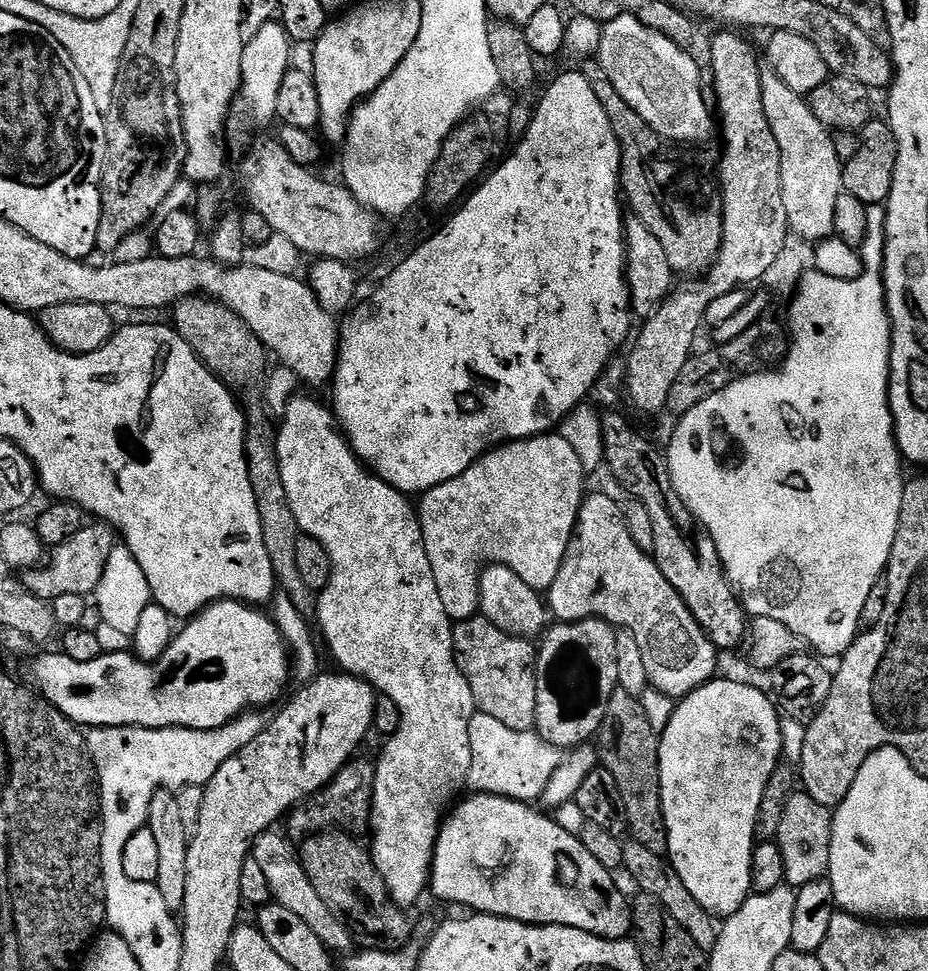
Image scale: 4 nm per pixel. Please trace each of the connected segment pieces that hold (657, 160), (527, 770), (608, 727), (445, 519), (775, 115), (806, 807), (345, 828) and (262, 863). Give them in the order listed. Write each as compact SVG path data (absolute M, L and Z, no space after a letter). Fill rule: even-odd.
M588 58L583 61L582 71L586 82L590 82L590 90L598 94L598 102L602 102L602 110L606 110L606 118L610 118L610 126L614 130L614 138L618 138L620 147L620 186L623 199L632 209L631 215L637 216L652 233L665 250L670 266L684 278L700 278L711 268L720 252L722 244L722 226L724 225L724 194L718 179L717 153L707 152L704 146L677 146L649 126L614 90L614 82L602 70L599 59Z
M476 712L470 722L472 761L467 787L473 793L505 796L506 799L536 802L541 799L546 784L562 759L561 749L547 744L535 731L519 732L502 726L490 714Z
M617 691L606 706L606 718L598 733L598 756L602 766L614 774L622 803L626 805L626 824L631 839L642 842L646 850L664 856L668 850L666 822L660 797L660 738L646 718L639 699L628 692Z
M545 434L531 436L529 440L509 440L501 443L477 458L466 470L462 470L458 478L450 478L450 482L442 482L419 497L418 515L422 526L422 538L426 542L426 558L430 558L430 570L434 570L434 582L438 582L438 595L442 598L442 606L446 606L446 614L453 622L468 620L471 616L477 615L480 607L480 573L487 565L501 564L514 570L514 574L518 574L518 578L522 578L522 582L526 582L526 586L533 588L536 593L543 593L550 587L554 578L558 576L558 570L566 558L568 546L572 543L576 531L576 519L580 516L580 505L584 503L586 495L584 476L586 469L582 466L582 462L578 462L574 446L570 446L570 442L566 442L566 438L562 438L559 434Z
M770 70L761 71L762 106L766 110L766 118L770 122L770 130L778 142L778 150L782 158L782 206L786 206L788 227L806 241L819 242L827 240L834 233L834 205L840 193L844 191L844 164L834 150L832 132L814 114L811 103L799 96L778 74Z
M793 792L790 802L786 802L786 811L782 813L782 826L774 843L782 850L782 859L786 862L785 881L793 889L799 890L815 880L823 880L830 866L830 842L832 841L833 809L814 802L807 792Z
M371 759L359 760L345 764L343 770L325 788L321 788L315 796L309 796L303 804L292 809L286 825L288 824L287 831L293 837L304 838L321 830L360 834L363 828L365 831L369 827L372 819L372 791L376 781L376 765Z
M269 830L260 833L260 837L256 839L256 843L251 845L251 859L258 862L258 866L263 871L264 877L270 881L273 901L286 906L286 910L291 910L292 913L298 914L302 918L302 922L306 922L306 926L310 926L310 930L314 930L314 934L318 934L318 938L322 938L322 942L326 947L333 953L339 954L347 946L348 940L350 941L348 929L333 914L330 906L326 906L326 902L322 902L322 898L318 898L318 890L314 890L314 886L306 874L306 870L301 866L294 844L292 848L291 842L293 843L293 841L283 831L281 831L282 833L276 831L280 830Z

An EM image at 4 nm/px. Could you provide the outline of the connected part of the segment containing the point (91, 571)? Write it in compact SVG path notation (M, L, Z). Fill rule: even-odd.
M96 522L93 525L93 528L91 525L78 530L74 538L66 538L66 542L51 549L50 559L47 562L23 573L22 583L26 586L26 590L30 590L30 594L34 594L39 600L50 602L62 594L78 594L88 598L95 593L104 563L108 561L108 555L118 546L118 536L111 524Z

